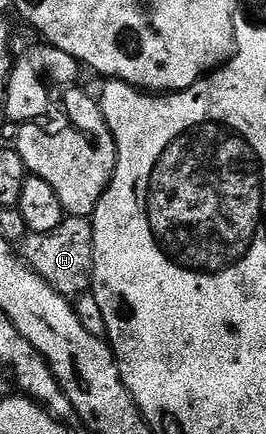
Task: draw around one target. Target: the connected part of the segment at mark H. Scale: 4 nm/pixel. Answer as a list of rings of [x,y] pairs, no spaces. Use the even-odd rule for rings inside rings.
[[[67,216],[57,228],[53,228],[53,232],[28,233],[21,243],[21,254],[32,270],[68,299],[74,300],[80,294],[86,294],[91,290],[91,269],[93,268],[91,218]]]

